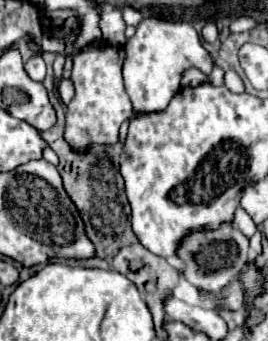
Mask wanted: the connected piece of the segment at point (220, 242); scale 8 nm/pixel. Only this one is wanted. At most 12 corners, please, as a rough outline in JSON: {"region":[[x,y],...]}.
{"region":[[234,223],[188,233],[176,257],[196,289],[222,295],[248,265]]}

